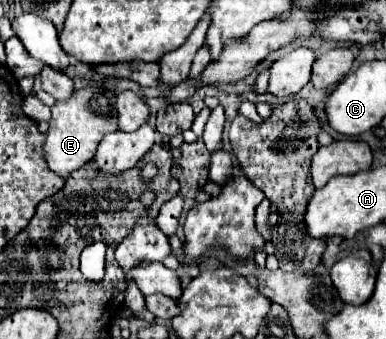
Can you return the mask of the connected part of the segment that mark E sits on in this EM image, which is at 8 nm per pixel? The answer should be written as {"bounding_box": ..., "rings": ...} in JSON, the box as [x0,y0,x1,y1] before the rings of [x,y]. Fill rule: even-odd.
{"bounding_box":[45,87,119,177],"rings":[[[83,87],[75,91],[75,95],[69,101],[57,101],[51,107],[51,111],[53,111],[53,119],[49,121],[45,155],[49,169],[59,173],[61,177],[67,177],[71,171],[89,163],[103,135],[119,129],[115,95],[103,87]]]}

